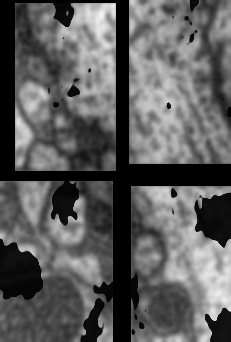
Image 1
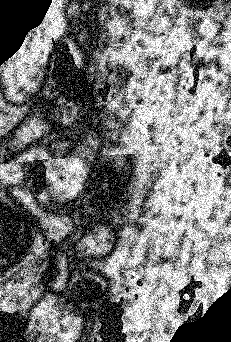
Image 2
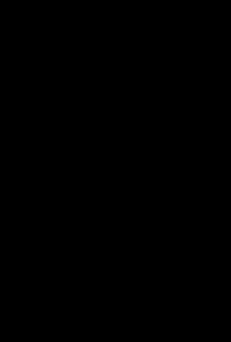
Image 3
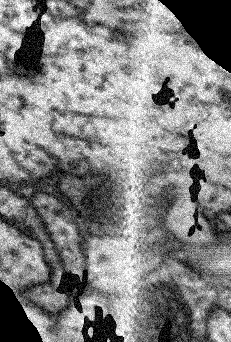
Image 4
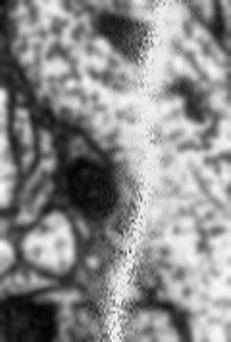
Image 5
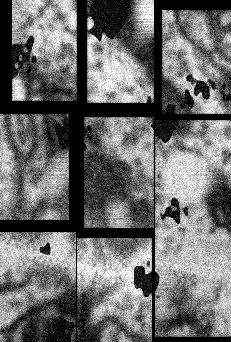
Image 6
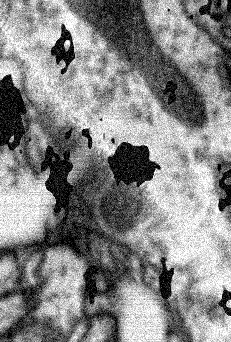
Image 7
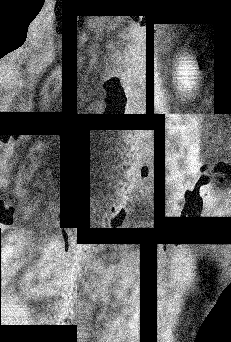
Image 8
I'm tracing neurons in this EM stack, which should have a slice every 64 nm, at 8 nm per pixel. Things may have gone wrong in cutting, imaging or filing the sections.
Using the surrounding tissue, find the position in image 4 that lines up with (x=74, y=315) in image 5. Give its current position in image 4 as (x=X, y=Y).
(x=181, y=286)

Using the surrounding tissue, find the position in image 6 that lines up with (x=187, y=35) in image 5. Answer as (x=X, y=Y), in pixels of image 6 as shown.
(x=172, y=44)

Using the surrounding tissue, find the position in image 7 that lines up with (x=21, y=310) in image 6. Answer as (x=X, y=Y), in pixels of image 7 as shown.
(x=12, y=316)

